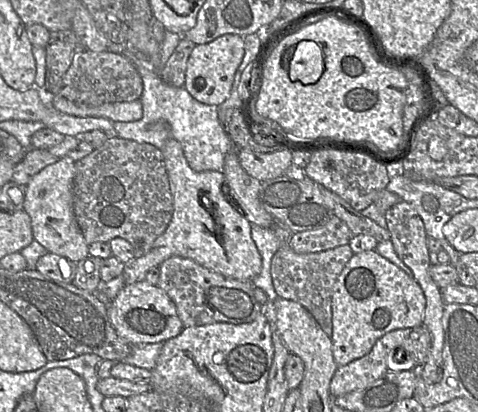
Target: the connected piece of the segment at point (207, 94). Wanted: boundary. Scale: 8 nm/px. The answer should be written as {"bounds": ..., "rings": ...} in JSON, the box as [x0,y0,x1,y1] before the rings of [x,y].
{"bounds":[183,34,244,106],"rings":[[[225,34],[209,43],[196,45],[187,62],[183,87],[200,103],[219,106],[230,96],[244,52],[243,37],[236,34]]]}

